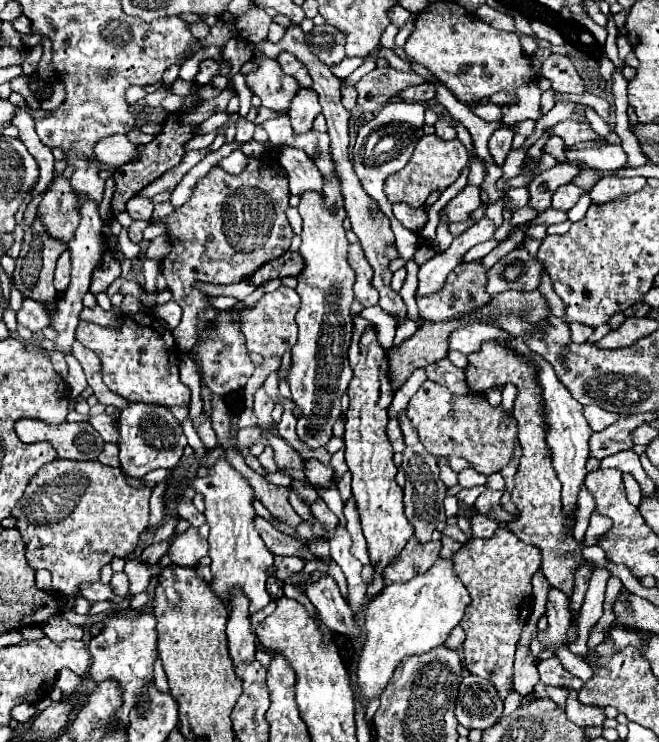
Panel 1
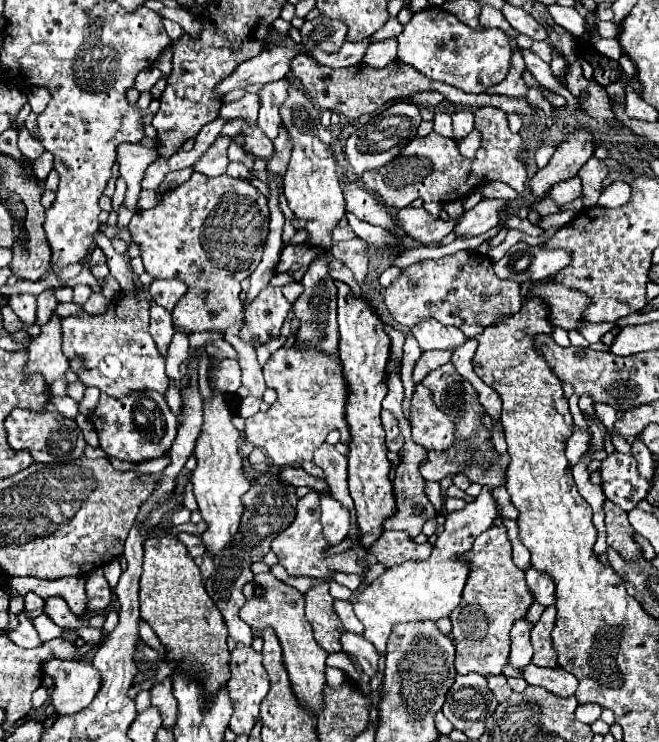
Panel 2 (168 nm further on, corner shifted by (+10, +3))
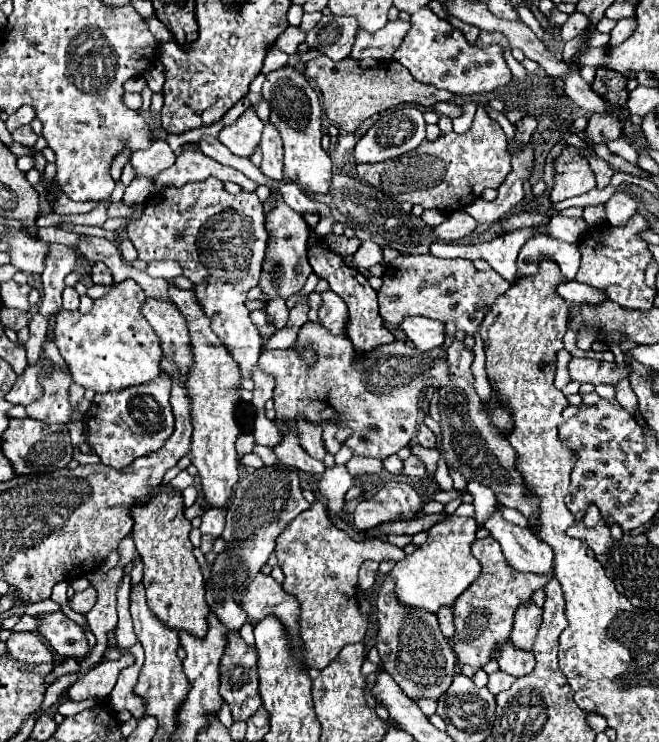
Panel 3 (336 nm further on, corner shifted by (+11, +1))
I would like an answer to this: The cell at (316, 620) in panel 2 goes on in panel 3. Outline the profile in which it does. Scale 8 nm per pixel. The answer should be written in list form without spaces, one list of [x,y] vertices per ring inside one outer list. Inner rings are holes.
[[[313,501],[309,511],[297,515],[287,529],[275,541],[275,553],[279,567],[285,573],[283,591],[299,601],[299,637],[303,643],[303,659],[309,669],[325,669],[339,651],[349,643],[363,641],[369,625],[369,617],[359,611],[355,599],[357,593],[357,571],[363,561],[401,561],[405,557],[401,547],[389,545],[381,539],[353,541],[345,531],[339,531],[329,523],[325,505]]]

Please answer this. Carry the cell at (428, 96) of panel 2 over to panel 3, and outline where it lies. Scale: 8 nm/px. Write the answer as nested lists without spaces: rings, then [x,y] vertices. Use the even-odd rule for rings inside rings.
[[[437,103],[433,109],[435,109],[439,115],[451,117],[451,119],[457,119],[457,117],[463,115],[463,109],[461,109],[459,105],[455,105],[455,103]]]

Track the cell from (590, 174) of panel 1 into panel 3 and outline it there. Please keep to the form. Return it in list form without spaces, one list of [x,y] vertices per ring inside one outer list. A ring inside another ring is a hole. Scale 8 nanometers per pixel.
[[[593,155],[593,157],[589,159],[589,165],[591,165],[593,173],[595,173],[597,187],[599,187],[599,189],[607,187],[607,185],[609,185],[609,181],[611,181],[611,177],[613,177],[613,173],[615,173],[615,171],[611,169],[611,165],[609,165],[607,161],[603,161],[601,157],[597,157],[597,155]]]

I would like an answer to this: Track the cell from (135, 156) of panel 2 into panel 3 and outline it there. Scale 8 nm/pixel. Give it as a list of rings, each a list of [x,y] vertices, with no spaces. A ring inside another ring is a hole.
[[[157,139],[145,151],[135,151],[131,157],[131,165],[135,167],[135,173],[145,177],[155,177],[163,169],[169,169],[173,161],[175,161],[175,153],[163,139]]]

